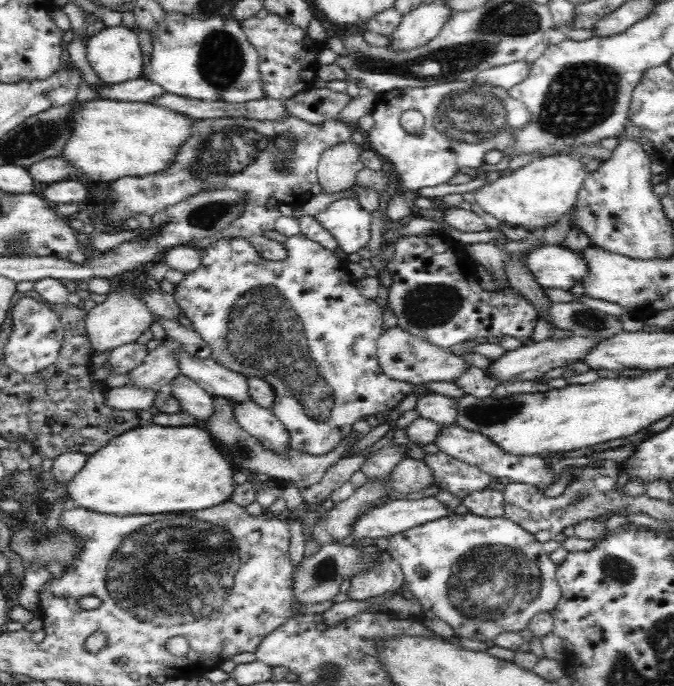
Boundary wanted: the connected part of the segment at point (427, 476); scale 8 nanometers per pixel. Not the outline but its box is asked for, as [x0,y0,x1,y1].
[391,457,434,496]

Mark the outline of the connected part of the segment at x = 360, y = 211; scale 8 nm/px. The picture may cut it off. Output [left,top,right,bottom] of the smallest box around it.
[313,197,371,257]

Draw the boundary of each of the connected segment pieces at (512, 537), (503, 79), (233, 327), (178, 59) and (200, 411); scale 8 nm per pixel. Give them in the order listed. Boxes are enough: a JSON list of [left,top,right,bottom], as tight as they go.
[[387,510,561,640],[473,60,531,91],[172,229,466,455],[149,13,264,102],[170,375,213,423]]

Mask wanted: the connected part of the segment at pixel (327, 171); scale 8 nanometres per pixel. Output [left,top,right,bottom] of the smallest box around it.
[317,140,367,194]

